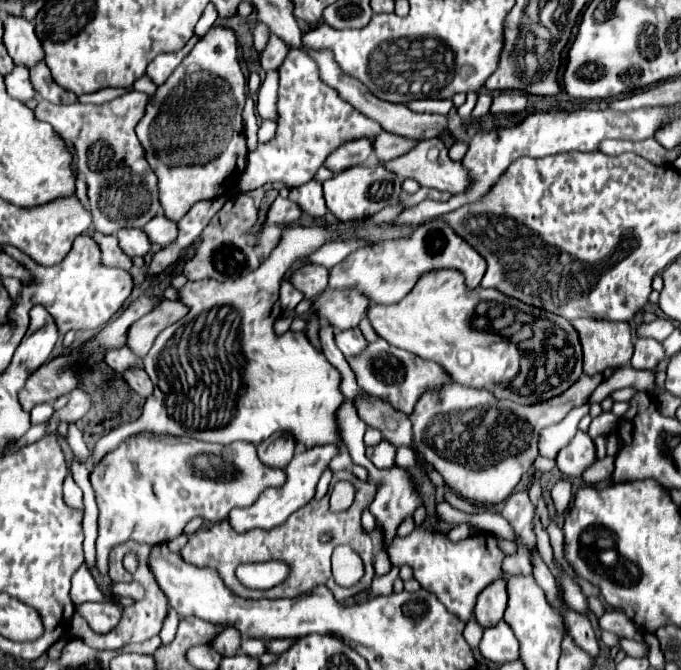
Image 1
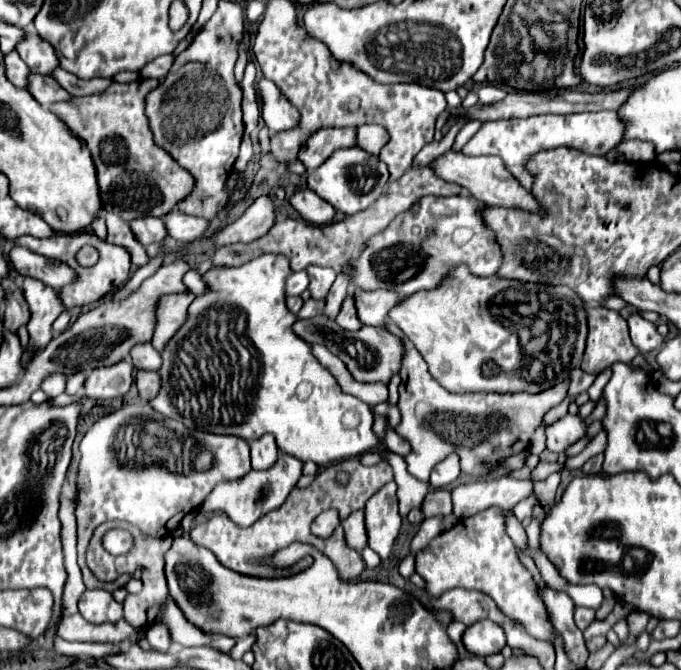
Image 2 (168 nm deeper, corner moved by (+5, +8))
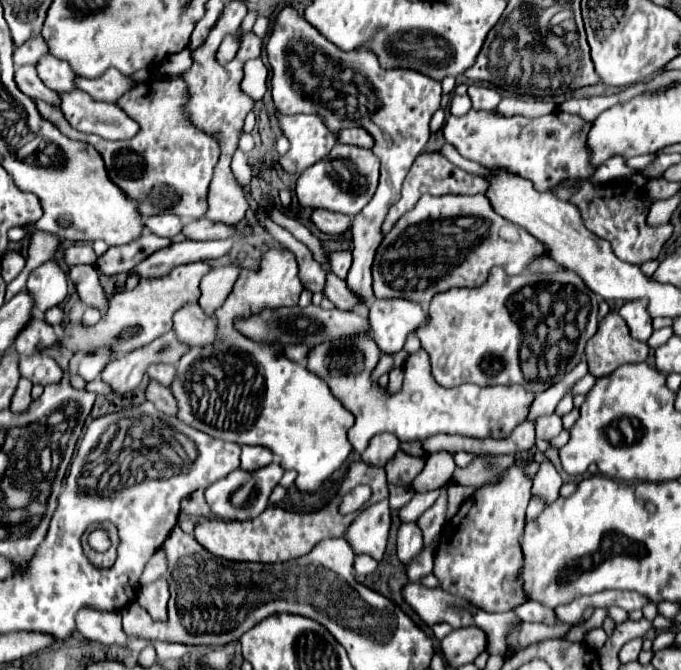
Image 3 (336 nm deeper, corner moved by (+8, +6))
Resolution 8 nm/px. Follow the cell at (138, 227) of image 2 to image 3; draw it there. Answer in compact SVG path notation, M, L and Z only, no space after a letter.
M159 214L145 220L145 226L159 236L177 236L183 230L181 220L175 214Z

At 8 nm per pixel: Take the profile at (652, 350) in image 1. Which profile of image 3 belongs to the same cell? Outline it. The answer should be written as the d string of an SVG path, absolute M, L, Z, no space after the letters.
M625 302L621 306L619 314L623 316L623 320L629 326L631 336L641 342L647 342L647 338L653 332L653 326L651 326L649 312L645 310L645 302Z

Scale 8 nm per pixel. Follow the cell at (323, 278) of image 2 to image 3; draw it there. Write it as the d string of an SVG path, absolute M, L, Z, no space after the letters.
M327 274L327 286L323 292L339 310L353 310L361 306L361 298L349 290L347 282L337 278L335 274Z

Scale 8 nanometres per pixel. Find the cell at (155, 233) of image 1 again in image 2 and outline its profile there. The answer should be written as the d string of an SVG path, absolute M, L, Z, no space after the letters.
M178 210L168 212L168 216L162 216L162 220L164 220L164 226L168 228L168 236L178 242L184 242L184 244L200 238L208 226L208 222L204 218L188 216Z

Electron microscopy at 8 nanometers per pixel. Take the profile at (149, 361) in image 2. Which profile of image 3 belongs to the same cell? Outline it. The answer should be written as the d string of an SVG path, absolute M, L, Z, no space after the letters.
M153 364L153 366L149 366L147 374L151 376L151 380L157 380L159 384L169 388L175 378L175 366L173 364Z

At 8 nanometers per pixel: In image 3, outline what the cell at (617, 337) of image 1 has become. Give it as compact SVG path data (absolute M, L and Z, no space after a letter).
M609 312L601 320L597 334L587 342L585 354L589 372L601 378L623 364L643 362L649 354L649 346L631 338L625 320L617 312Z

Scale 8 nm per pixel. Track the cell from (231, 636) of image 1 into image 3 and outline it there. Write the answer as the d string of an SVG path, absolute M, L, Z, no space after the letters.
M159 578L159 580L151 582L149 586L141 588L137 602L151 614L153 620L165 620L167 618L167 600L169 600L167 582L163 578Z

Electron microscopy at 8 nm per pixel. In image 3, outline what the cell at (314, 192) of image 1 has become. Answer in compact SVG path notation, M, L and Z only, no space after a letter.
M313 210L311 220L315 222L315 226L321 232L331 234L331 236L343 236L351 228L351 218L349 216L329 212L329 210Z

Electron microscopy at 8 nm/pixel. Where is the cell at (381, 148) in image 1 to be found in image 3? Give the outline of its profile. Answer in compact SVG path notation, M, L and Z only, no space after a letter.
M345 128L337 132L337 142L339 144L353 144L353 146L361 146L361 148L371 148L373 146L373 138L367 130L363 128Z

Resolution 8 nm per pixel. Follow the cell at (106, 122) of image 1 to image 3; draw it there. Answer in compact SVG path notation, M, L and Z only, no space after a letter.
M181 76L169 80L147 80L133 86L117 104L141 126L141 132L131 140L105 140L93 134L73 130L61 110L47 102L35 100L39 114L57 126L67 138L87 142L101 152L111 180L133 200L141 204L141 214L155 216L163 212L177 214L183 222L199 220L207 214L207 190L213 178L213 168L221 154L219 144L203 130L193 126L185 106L189 102L189 90Z

